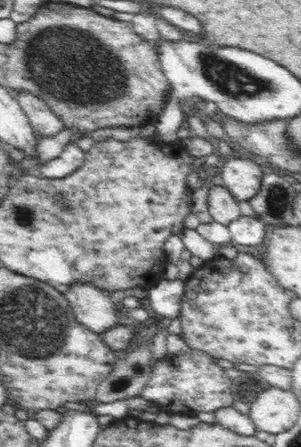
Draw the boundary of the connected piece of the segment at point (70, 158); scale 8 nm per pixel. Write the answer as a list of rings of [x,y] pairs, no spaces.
[[[76,143],[65,145],[63,152],[56,159],[51,159],[42,165],[38,165],[35,170],[43,178],[61,179],[71,175],[78,167],[83,165],[85,153],[79,149]]]

